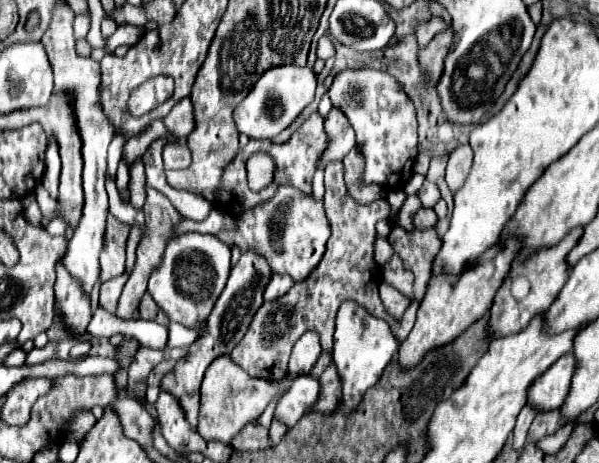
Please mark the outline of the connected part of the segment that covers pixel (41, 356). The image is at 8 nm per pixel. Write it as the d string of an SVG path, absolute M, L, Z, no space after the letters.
M49 341L43 349L33 349L33 351L29 351L29 355L27 355L27 363L45 363L45 361L49 361L49 359L53 359L53 355L55 355L55 341Z

